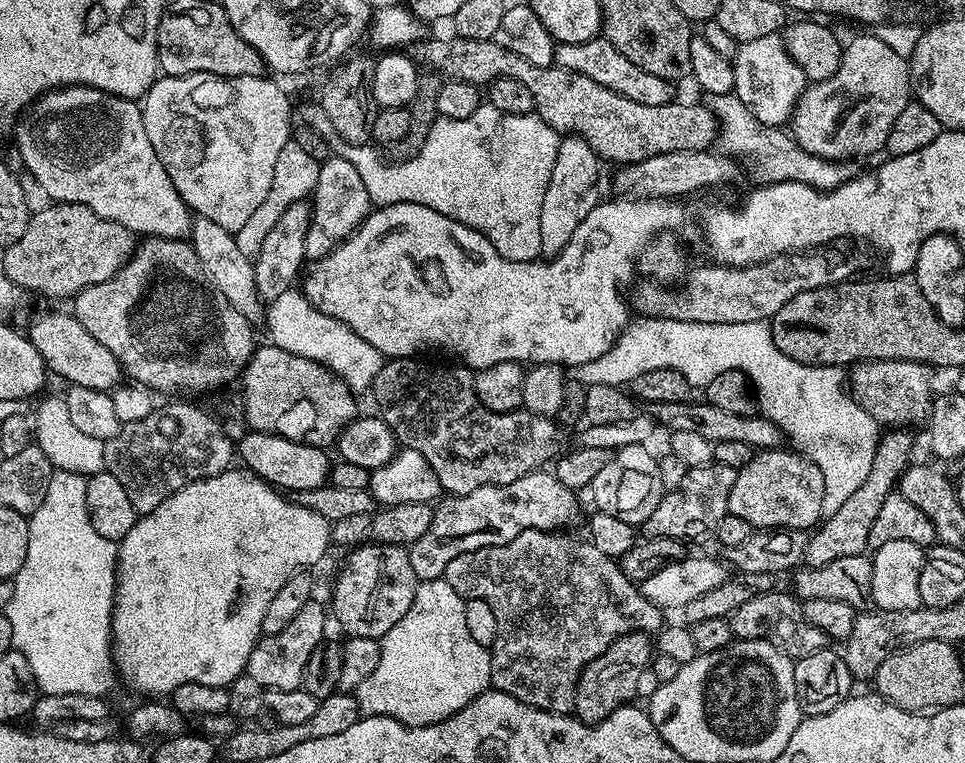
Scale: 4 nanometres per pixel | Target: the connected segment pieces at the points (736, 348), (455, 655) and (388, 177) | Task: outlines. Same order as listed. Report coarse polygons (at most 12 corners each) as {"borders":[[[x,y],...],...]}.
{"borders":[[[636,318],[575,383],[678,370],[752,380],[759,411],[822,470],[825,517],[866,482],[882,425],[845,369],[803,364],[765,321]],[[444,579],[417,583],[364,716],[437,724],[489,691],[492,654]],[[481,103],[421,153],[334,148],[373,205],[430,206],[510,262],[542,256],[561,133]]]}

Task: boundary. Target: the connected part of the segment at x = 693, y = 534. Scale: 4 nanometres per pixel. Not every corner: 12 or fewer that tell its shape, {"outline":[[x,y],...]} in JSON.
{"outline":[[689,468],[644,520],[647,538],[711,537],[737,469]]}

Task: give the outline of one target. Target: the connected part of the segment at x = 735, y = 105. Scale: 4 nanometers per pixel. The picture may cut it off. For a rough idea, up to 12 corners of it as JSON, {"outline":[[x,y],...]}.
{"outline":[[732,92],[711,97],[719,151],[761,185],[827,190],[859,159],[823,160],[771,128]]}

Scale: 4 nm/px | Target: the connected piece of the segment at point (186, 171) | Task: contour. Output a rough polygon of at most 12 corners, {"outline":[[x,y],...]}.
{"outline":[[161,75],[146,134],[196,216],[246,226],[290,143],[268,79]]}

